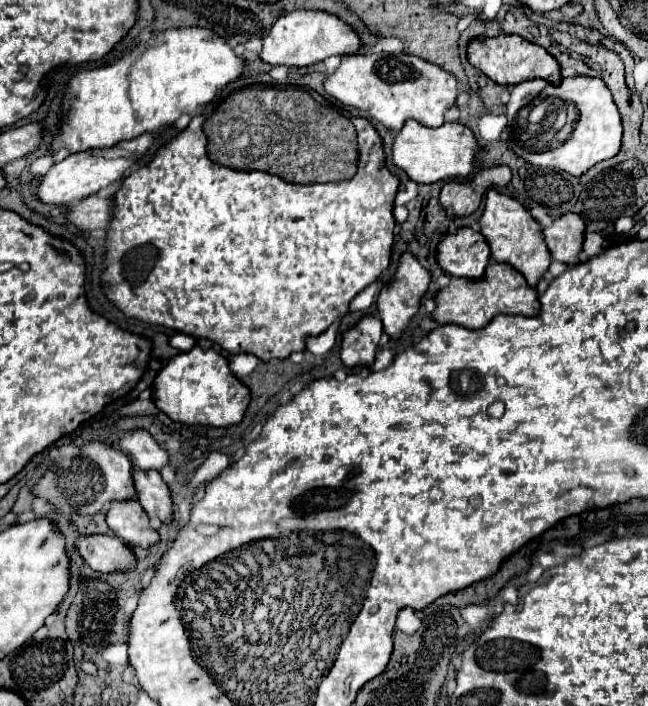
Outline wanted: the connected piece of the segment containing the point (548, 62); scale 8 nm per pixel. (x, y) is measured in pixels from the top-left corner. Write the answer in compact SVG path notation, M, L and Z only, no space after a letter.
M504 34L498 38L486 38L486 36L474 38L468 44L468 60L470 64L480 68L486 76L490 76L494 82L502 86L516 86L520 82L536 80L536 78L548 80L552 84L562 82L560 64L554 60L554 56L550 56L550 52L546 52L542 46L536 46L514 34Z

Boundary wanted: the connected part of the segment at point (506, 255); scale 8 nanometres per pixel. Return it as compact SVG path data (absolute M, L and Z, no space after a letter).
M494 188L488 190L484 214L480 218L480 232L488 240L488 246L490 246L490 252L492 252L492 260L512 264L518 272L522 272L522 276L526 276L526 280L528 280L528 284L532 288L548 272L550 262L552 262L552 254L550 254L550 250L548 250L546 242L544 242L542 226L514 198L504 196L504 194L496 192Z

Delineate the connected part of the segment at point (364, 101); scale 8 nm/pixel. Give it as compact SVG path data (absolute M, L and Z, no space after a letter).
M350 54L342 56L338 70L326 78L324 88L340 104L364 110L398 132L410 118L438 128L444 122L444 112L456 106L458 90L450 88L450 80L456 80L450 72L412 54Z

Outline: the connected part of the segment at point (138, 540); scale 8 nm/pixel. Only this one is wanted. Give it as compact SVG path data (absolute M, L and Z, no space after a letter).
M138 500L110 504L106 522L112 532L130 546L150 550L152 546L160 544L160 534L150 526L150 518Z

